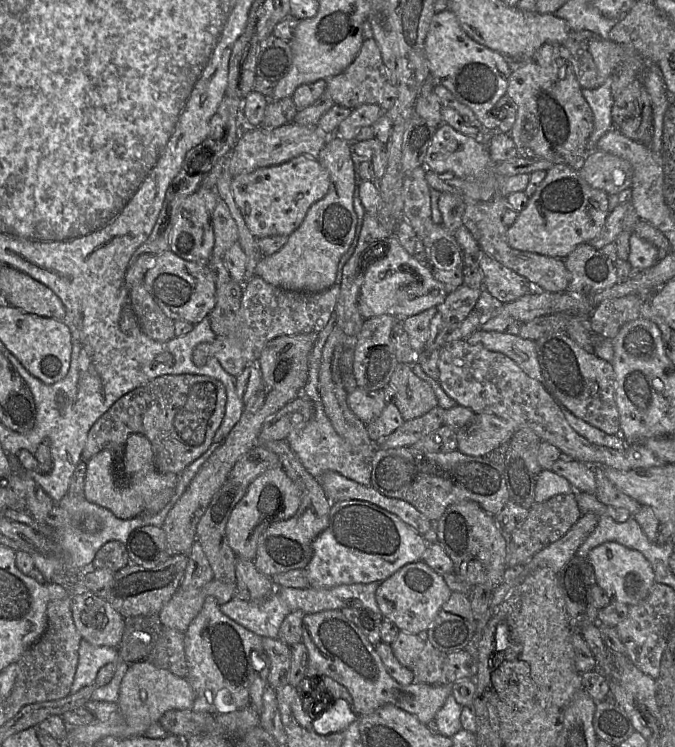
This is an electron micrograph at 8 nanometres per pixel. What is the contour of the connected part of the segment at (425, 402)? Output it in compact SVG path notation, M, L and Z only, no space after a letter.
M398 363L392 374L389 385L395 389L395 405L405 421L421 417L438 406L438 400L432 387L427 382L420 379L409 364Z

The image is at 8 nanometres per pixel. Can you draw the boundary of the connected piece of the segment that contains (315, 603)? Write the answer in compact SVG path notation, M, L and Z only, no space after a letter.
M381 582L342 584L332 588L291 588L276 587L275 591L261 601L246 601L238 595L227 603L219 605L220 611L251 632L261 637L277 638L284 618L294 610L302 610L306 614L314 614L325 610L341 610L343 608L368 609L382 616L376 601L376 590Z

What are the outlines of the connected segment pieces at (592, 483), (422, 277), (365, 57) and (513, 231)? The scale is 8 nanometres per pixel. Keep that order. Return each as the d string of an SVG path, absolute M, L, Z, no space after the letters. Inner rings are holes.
M561 456L553 463L551 470L568 480L576 492L595 494L596 479L589 464Z
M395 235L382 241L387 247L385 254L373 262L369 258L364 259L365 275L358 301L363 318L390 315L404 319L442 304L448 293L429 268L410 255Z
M374 38L365 39L354 61L340 74L326 80L326 91L335 105L355 109L363 104L377 104L382 98L384 84L388 82L388 70Z
M556 163L546 172L546 177L535 193L529 197L525 209L518 213L515 222L507 228L507 243L517 250L565 259L578 245L588 243L600 234L609 215L609 195L592 188L580 176L577 167Z

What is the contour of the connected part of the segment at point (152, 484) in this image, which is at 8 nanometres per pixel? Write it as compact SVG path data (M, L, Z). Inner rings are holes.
M141 434L128 437L121 456L122 473L116 467L116 459L110 450L103 450L86 462L84 480L84 498L91 503L110 510L119 519L131 519L141 515L148 502L158 493L166 489L174 489L178 483L178 475L159 472L154 463L154 455L150 441ZM123 474L125 486L119 484L119 476Z

